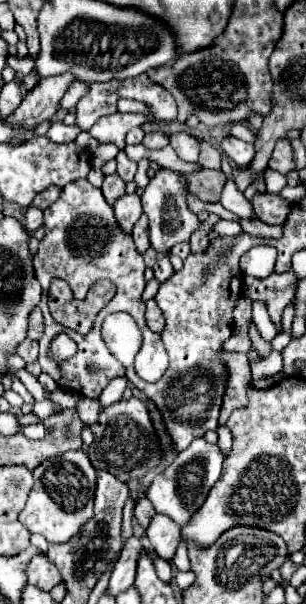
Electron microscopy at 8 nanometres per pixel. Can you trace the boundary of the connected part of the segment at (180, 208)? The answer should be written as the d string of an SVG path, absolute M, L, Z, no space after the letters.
M160 168L148 182L146 190L142 192L142 208L150 218L150 242L158 252L170 252L170 248L178 242L186 242L196 230L200 230L202 222L194 212L190 212L186 204L188 186L186 178L180 172Z

